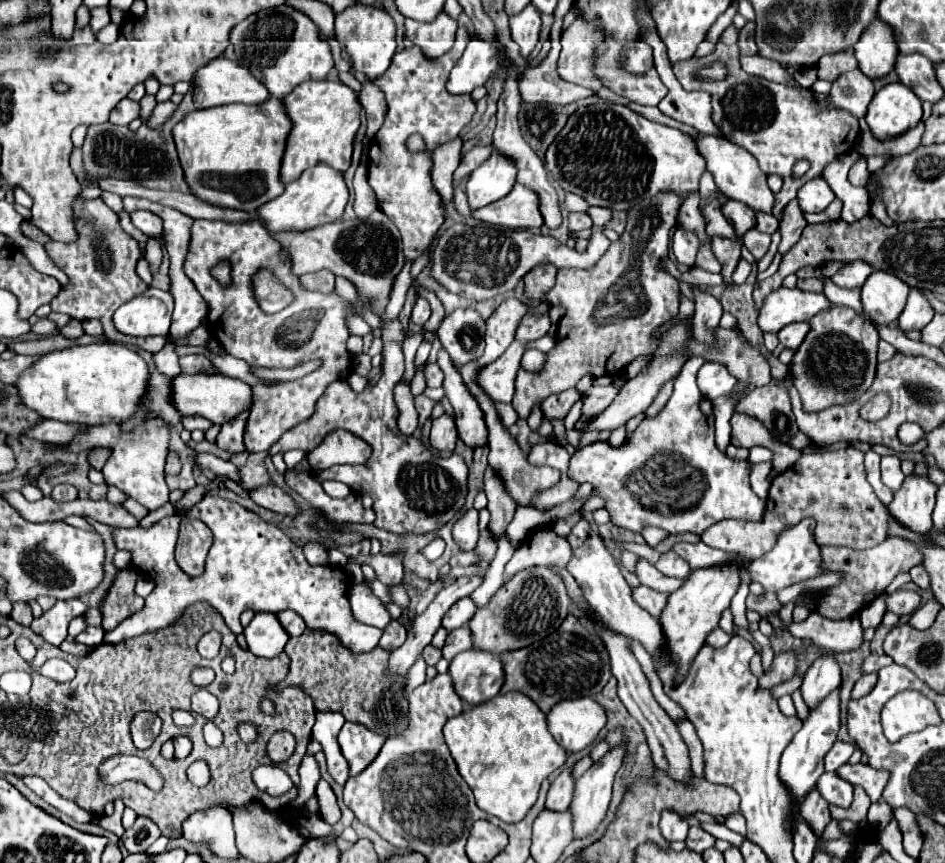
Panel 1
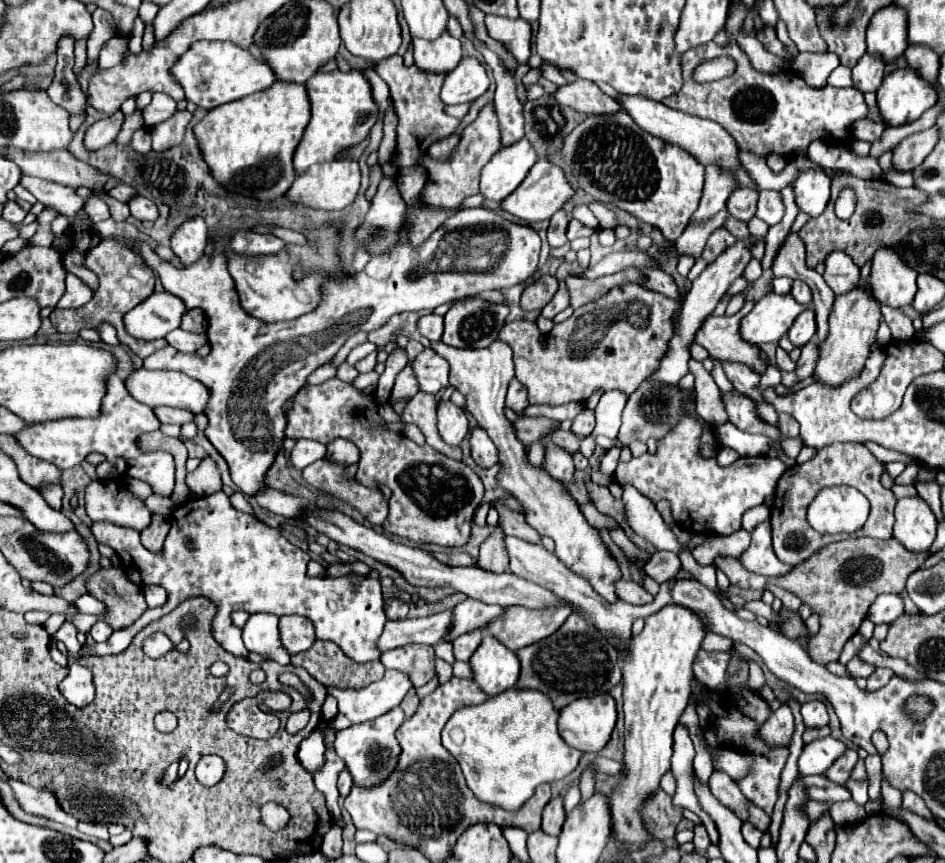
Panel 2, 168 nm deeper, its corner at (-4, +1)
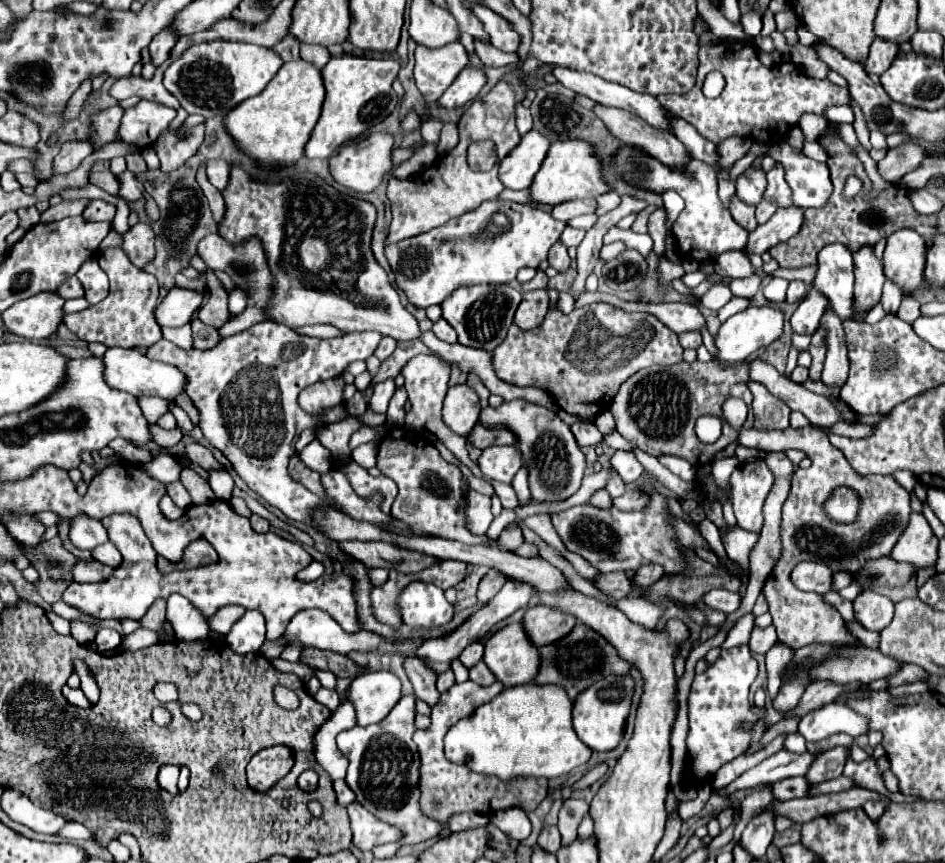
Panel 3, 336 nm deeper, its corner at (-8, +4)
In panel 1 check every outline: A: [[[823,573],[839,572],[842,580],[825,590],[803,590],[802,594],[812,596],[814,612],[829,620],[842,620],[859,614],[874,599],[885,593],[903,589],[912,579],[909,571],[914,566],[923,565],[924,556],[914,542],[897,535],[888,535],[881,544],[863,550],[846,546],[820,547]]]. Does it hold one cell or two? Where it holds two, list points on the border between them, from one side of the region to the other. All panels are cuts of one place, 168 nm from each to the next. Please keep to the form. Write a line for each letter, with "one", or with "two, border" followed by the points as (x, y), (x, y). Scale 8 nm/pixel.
A: two, border (908, 571), (900, 571), (888, 584), (885, 589), (886, 592)

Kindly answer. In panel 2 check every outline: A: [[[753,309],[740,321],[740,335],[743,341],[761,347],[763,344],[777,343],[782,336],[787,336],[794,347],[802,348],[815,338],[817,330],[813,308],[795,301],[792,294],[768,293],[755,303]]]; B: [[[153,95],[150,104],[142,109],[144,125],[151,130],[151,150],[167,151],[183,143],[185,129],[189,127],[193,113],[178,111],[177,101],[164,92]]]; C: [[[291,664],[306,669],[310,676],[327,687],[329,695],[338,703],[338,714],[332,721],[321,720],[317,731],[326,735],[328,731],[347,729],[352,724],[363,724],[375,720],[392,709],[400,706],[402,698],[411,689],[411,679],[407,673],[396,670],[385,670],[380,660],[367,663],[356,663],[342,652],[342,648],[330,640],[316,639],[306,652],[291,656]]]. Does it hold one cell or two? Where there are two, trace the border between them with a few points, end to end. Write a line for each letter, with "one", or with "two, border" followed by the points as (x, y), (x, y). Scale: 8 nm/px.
A: two, border (810, 307), (793, 321), (786, 333), (787, 335)
B: two, border (176, 109), (171, 115), (155, 124), (151, 129)
C: two, border (385, 670), (377, 680), (360, 688), (327, 688)

